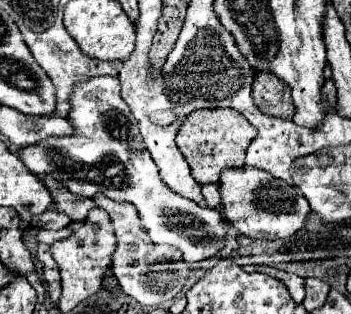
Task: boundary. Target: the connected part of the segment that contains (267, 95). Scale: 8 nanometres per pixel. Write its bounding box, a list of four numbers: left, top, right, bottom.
[253,73,293,119]

